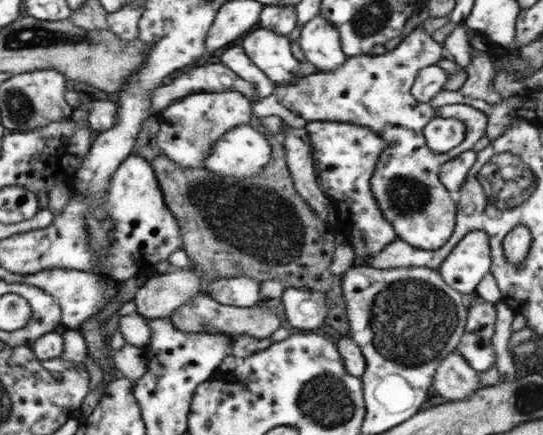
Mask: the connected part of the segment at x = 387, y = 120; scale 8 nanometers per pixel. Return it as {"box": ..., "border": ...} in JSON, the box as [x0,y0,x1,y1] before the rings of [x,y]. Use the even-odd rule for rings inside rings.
{"box":[275,26,487,251],"border":[[[417,26],[391,51],[379,55],[350,56],[336,70],[311,74],[302,78],[296,86],[277,87],[275,90],[279,103],[302,117],[307,123],[334,121],[361,124],[371,128],[387,142],[385,150],[381,152],[377,159],[373,176],[370,179],[371,192],[385,219],[390,221],[395,229],[397,238],[414,248],[427,251],[442,247],[451,238],[454,234],[454,216],[457,215],[454,214],[454,202],[448,198],[448,191],[438,176],[439,168],[447,160],[454,158],[461,152],[471,150],[472,145],[484,134],[487,126],[487,117],[484,116],[484,113],[475,108],[470,108],[467,104],[450,104],[443,108],[432,108],[429,103],[417,101],[411,95],[410,90],[412,84],[415,83],[415,76],[424,67],[438,64],[443,51],[442,46],[432,40],[430,35],[426,34],[424,28]],[[436,117],[457,118],[465,126],[464,140],[443,153],[436,153],[428,148],[426,138],[423,136],[423,128]]]}

